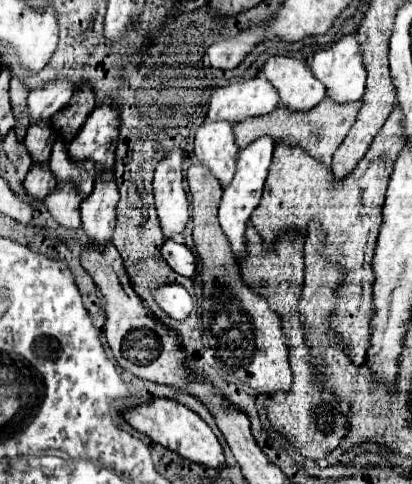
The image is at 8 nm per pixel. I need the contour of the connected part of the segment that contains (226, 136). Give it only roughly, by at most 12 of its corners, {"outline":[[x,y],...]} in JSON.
{"outline":[[209,121],[195,131],[193,153],[225,187],[239,147],[233,123]]}

